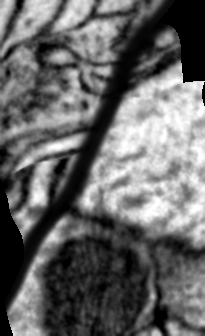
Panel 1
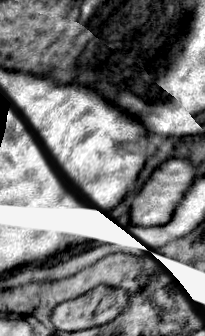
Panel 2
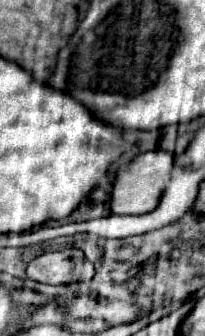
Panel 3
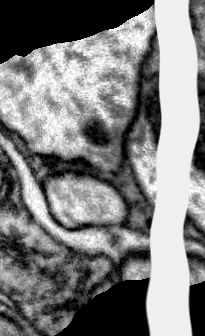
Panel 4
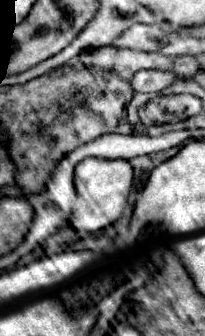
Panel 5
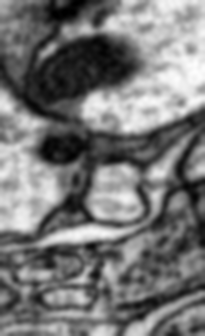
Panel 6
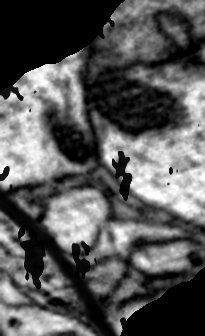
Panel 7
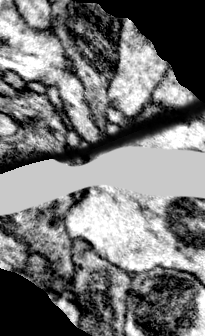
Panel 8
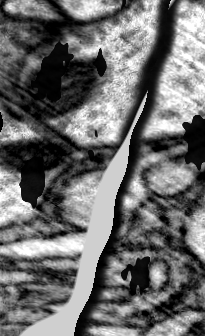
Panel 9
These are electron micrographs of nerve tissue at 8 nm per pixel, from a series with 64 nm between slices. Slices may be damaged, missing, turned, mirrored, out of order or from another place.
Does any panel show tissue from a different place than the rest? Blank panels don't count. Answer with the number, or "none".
8

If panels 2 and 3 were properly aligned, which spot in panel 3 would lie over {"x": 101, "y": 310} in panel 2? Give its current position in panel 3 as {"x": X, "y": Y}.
{"x": 78, "y": 274}

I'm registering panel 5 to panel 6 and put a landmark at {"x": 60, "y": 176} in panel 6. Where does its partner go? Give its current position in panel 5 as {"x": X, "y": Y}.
{"x": 159, "y": 201}

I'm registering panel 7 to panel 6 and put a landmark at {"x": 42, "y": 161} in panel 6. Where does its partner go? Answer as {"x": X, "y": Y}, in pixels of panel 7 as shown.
{"x": 62, "y": 146}

